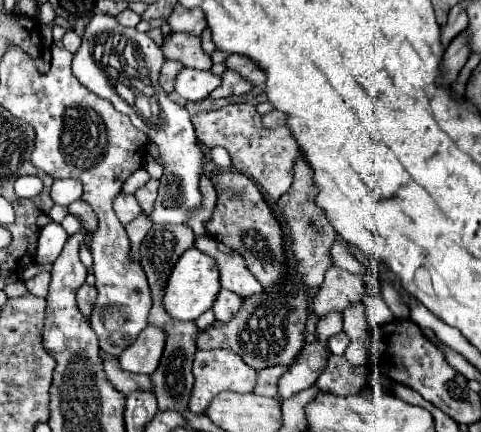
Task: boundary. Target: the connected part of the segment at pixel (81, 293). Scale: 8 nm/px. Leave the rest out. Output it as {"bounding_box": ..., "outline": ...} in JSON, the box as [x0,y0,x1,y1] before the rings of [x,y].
{"bounding_box":[77,285,97,317],"outline":[[[81,285],[79,289],[77,289],[77,307],[79,307],[79,311],[83,313],[83,317],[91,317],[91,311],[93,311],[93,303],[95,303],[95,299],[97,299],[97,291],[95,291],[95,287],[93,285]]]}

